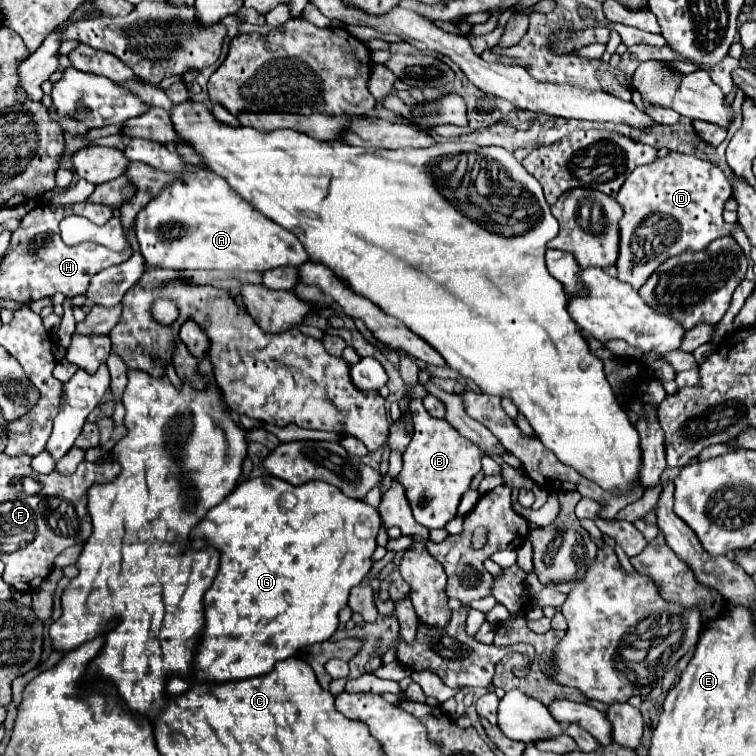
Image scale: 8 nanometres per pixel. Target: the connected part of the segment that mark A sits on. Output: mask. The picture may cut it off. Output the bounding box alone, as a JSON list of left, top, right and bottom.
[124,139,308,273]

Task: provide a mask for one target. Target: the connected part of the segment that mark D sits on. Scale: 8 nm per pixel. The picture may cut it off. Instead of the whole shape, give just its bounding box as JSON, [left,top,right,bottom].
[614,153,738,291]

